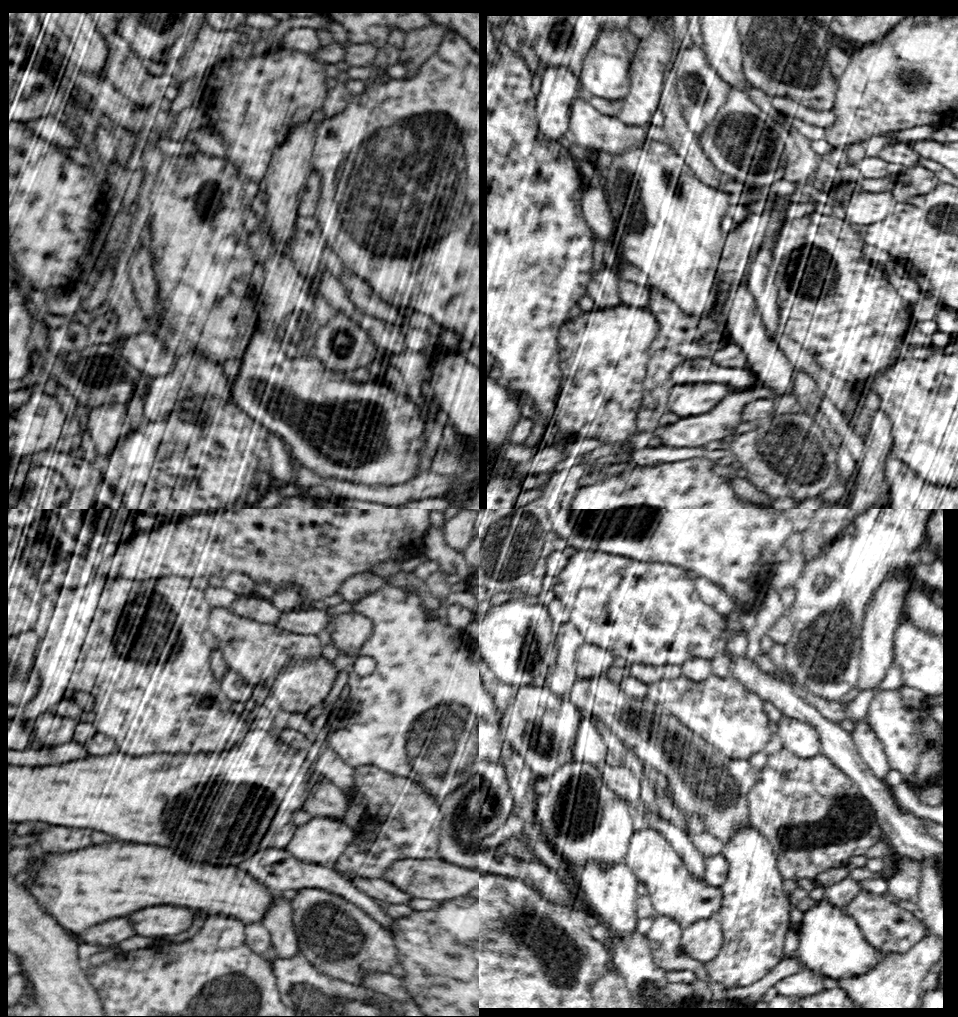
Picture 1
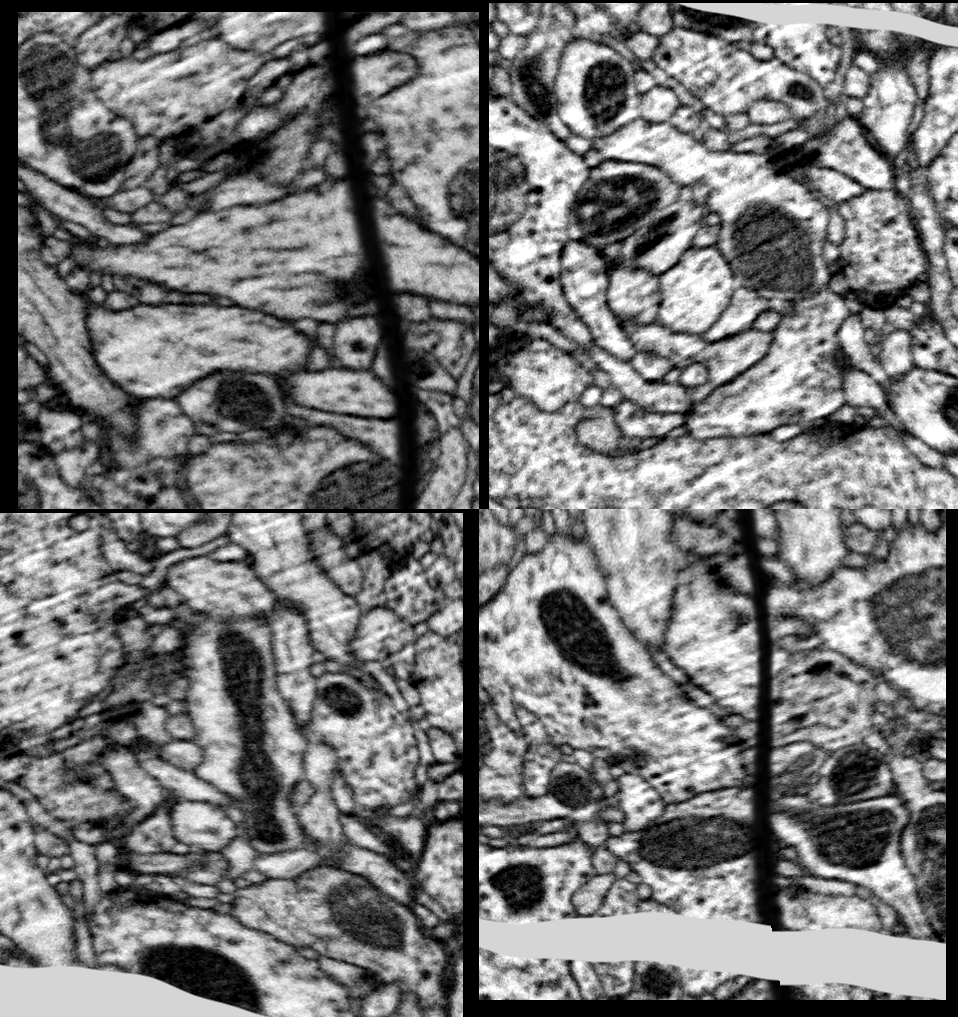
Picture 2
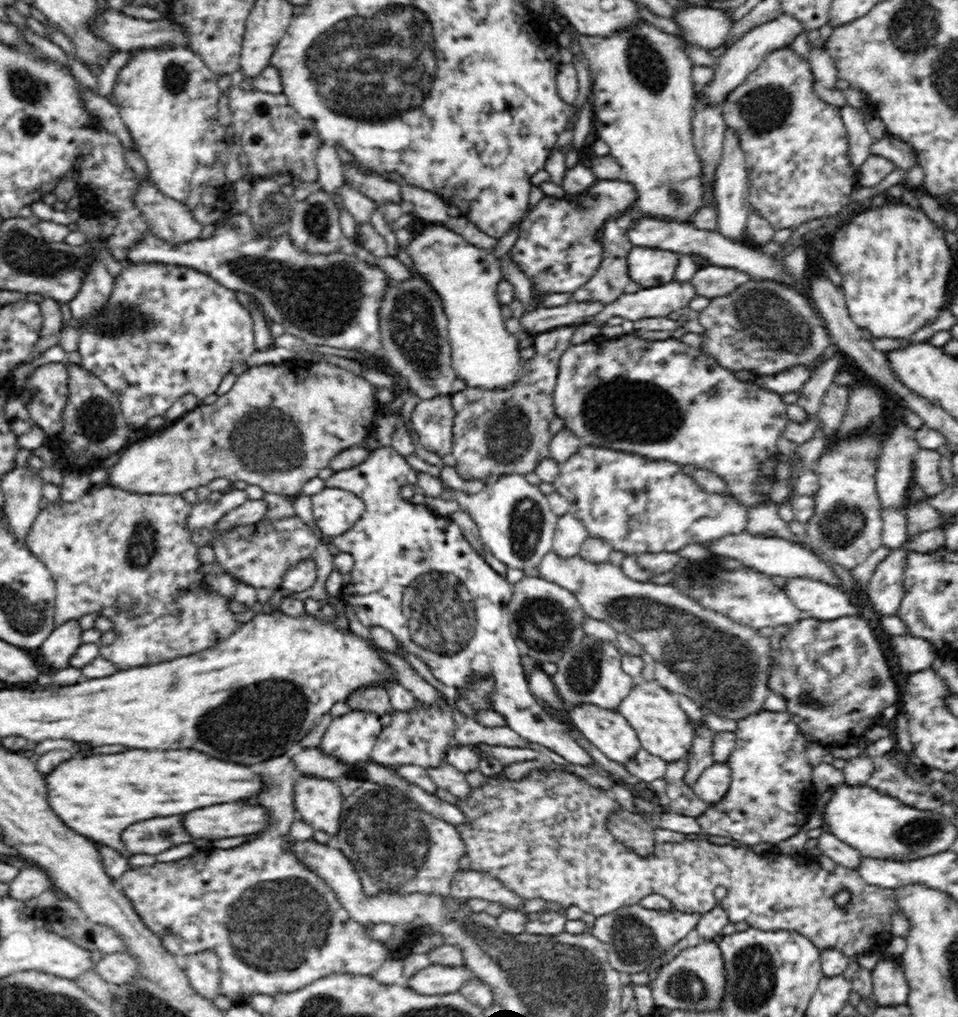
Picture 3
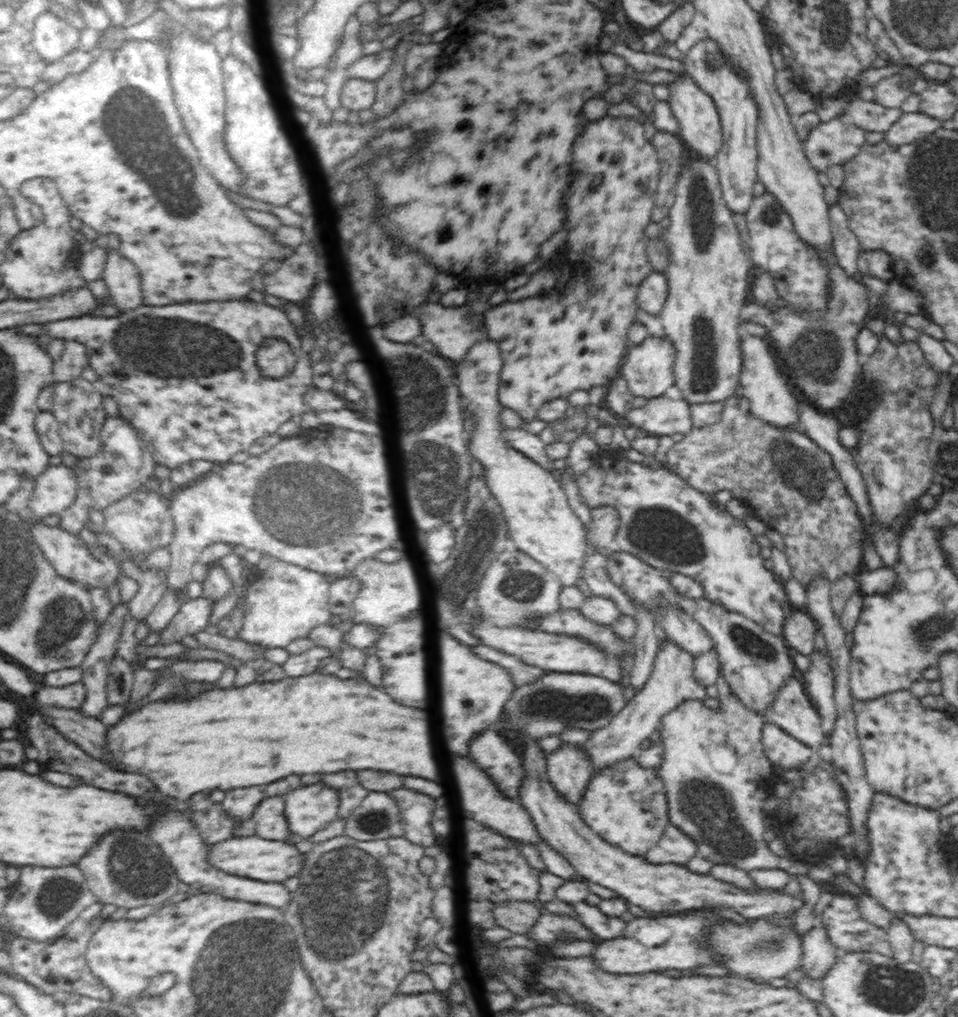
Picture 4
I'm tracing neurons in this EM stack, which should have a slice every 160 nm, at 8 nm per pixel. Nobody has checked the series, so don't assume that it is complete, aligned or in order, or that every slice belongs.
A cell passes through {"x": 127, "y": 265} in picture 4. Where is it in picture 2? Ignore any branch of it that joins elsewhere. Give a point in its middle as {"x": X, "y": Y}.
{"x": 640, "y": 801}

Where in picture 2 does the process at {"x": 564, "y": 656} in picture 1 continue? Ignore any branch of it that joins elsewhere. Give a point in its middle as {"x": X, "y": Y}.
{"x": 659, "y": 106}

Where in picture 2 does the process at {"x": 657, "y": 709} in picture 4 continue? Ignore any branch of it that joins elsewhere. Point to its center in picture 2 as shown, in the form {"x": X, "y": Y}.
{"x": 660, "y": 243}

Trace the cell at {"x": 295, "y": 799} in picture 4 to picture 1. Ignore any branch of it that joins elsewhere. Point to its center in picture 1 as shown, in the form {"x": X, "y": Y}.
{"x": 320, "y": 841}

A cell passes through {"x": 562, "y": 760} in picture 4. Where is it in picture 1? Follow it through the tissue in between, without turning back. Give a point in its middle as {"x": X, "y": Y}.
{"x": 612, "y": 892}

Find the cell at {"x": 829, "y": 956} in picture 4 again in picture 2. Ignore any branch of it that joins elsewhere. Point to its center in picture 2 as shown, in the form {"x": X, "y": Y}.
{"x": 898, "y": 352}

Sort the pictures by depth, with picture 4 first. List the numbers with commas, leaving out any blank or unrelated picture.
4, 2, 3, 1

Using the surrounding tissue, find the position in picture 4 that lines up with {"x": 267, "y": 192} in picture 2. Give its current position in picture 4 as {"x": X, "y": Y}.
{"x": 189, "y": 690}

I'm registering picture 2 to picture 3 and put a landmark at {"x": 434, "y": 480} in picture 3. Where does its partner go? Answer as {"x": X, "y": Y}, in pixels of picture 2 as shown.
{"x": 508, "y": 53}

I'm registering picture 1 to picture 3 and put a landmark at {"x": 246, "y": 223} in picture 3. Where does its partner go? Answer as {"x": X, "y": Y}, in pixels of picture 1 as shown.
{"x": 265, "y": 342}

